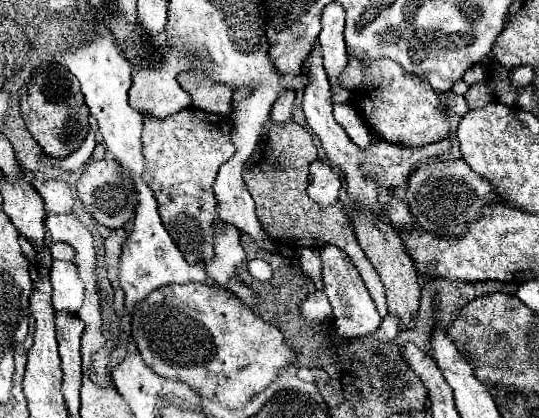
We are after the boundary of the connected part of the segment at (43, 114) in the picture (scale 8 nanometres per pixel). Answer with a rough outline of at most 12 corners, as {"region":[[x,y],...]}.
{"region":[[42,64],[20,114],[52,158],[80,148],[88,108],[76,76]]}

